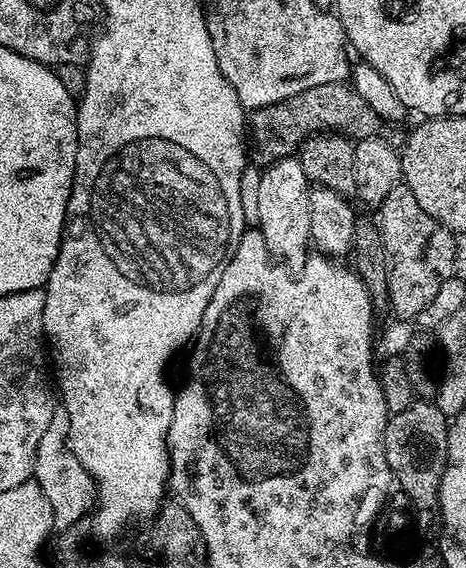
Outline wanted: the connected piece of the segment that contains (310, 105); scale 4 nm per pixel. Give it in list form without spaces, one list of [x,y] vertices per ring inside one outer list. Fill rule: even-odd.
[[[334,82],[317,84],[317,88],[305,88],[277,104],[254,111],[249,118],[249,142],[253,147],[254,165],[266,168],[277,160],[292,157],[312,134],[334,132],[345,134],[352,140],[377,136],[385,140],[385,144],[399,148],[405,141],[403,128],[402,125],[384,121],[373,112],[350,84]]]

